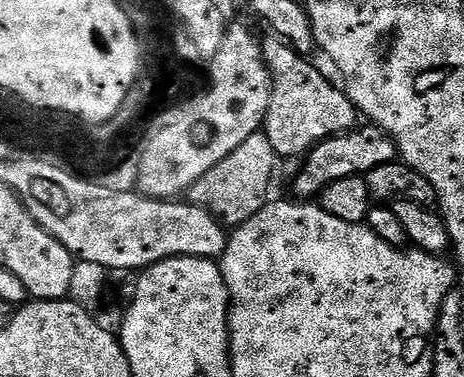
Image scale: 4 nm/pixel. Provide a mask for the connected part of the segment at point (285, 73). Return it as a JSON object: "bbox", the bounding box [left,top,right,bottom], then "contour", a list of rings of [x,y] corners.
{"bbox":[261,38,358,157],"contour":[[[280,38],[268,39],[261,40],[265,65],[271,74],[271,102],[267,106],[263,131],[278,157],[304,157],[319,142],[358,127],[357,107],[345,91],[336,83],[333,85],[312,64],[312,59],[300,56],[290,44]]]}

